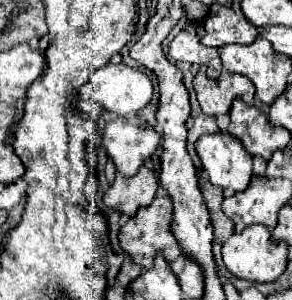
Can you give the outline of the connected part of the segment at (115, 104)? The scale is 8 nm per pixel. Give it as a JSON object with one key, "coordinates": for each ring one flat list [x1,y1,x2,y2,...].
{"coordinates":[[107,63,101,69,93,71,91,79,79,91,79,99,93,99,103,109,107,109,107,112,111,111,109,112,109,121,112,121,115,117,139,117,137,111,151,101,151,95,153,95,151,79,143,71,139,71,135,67,129,67,125,63,119,63,119,65]]}

